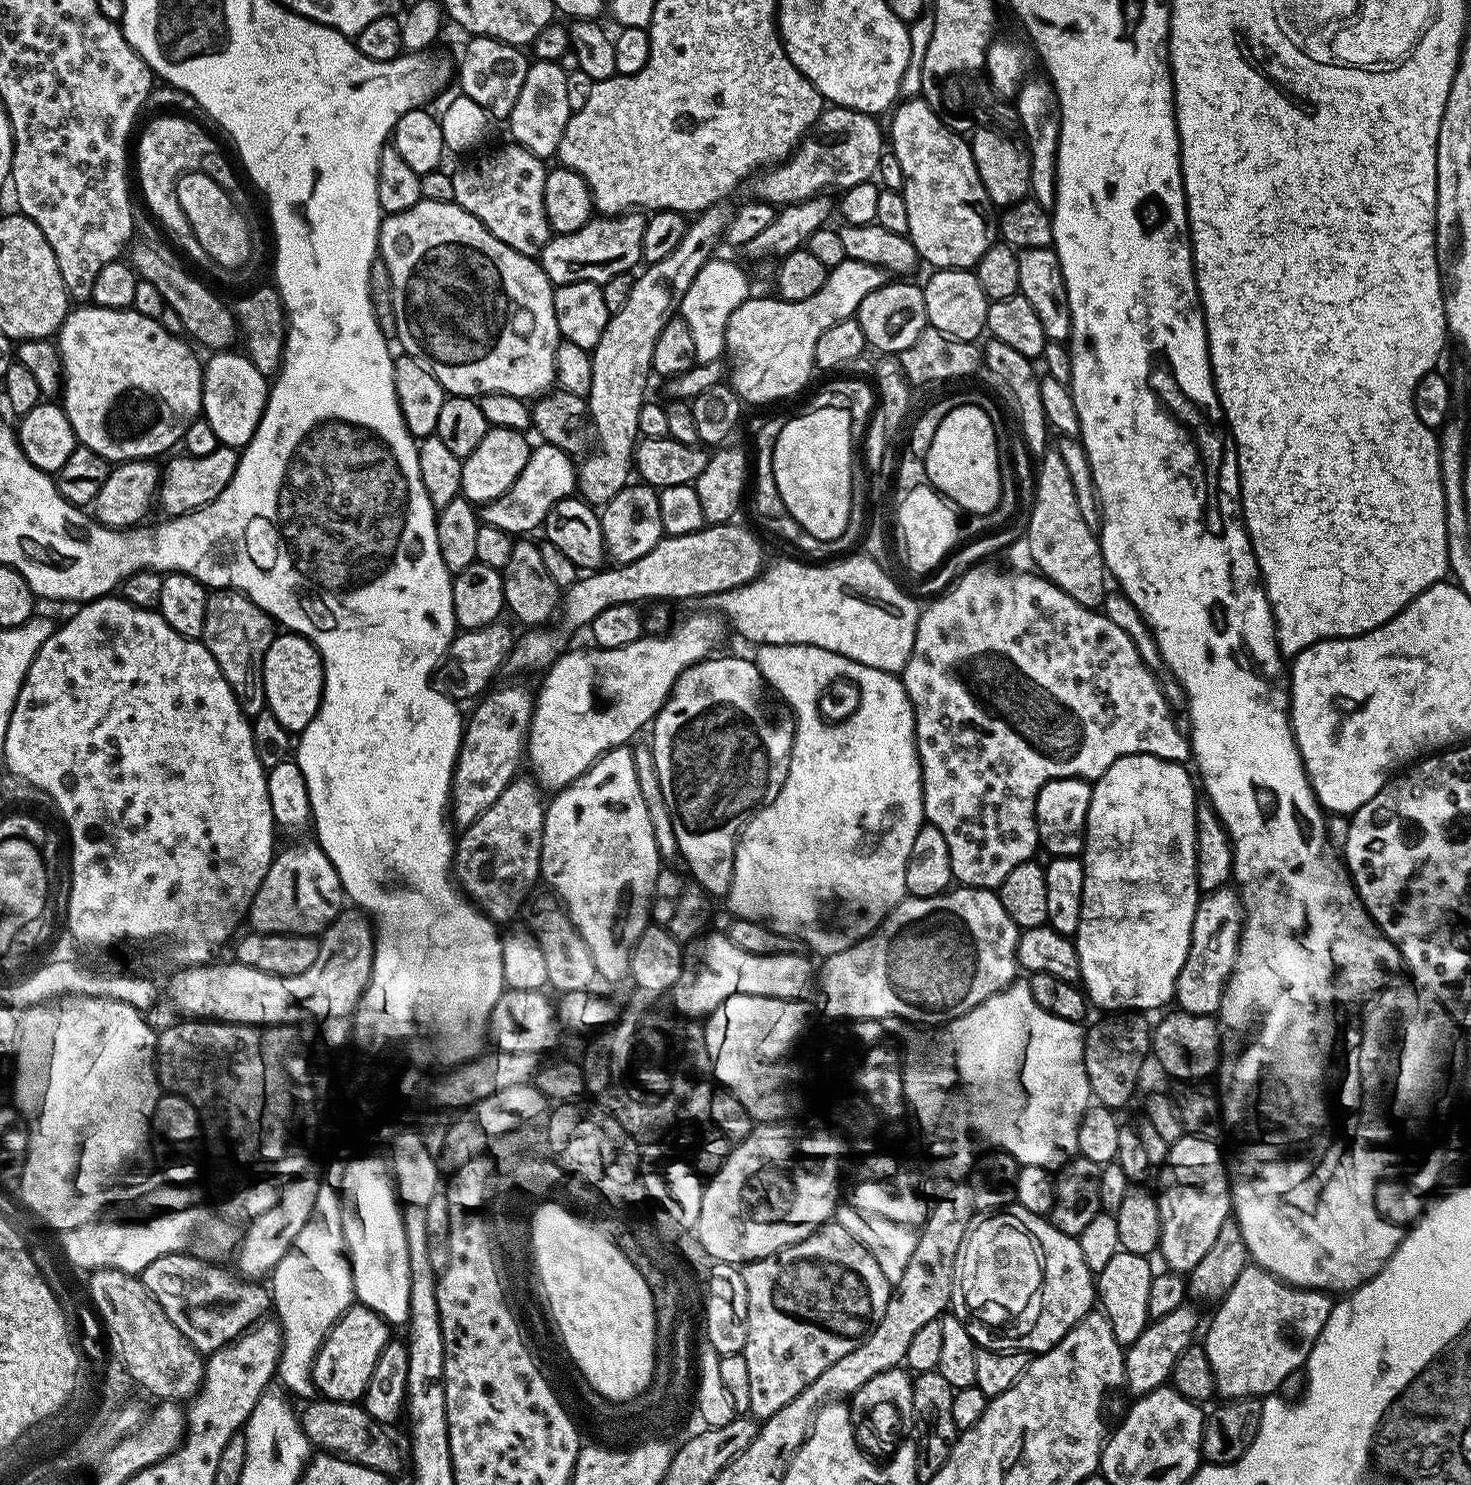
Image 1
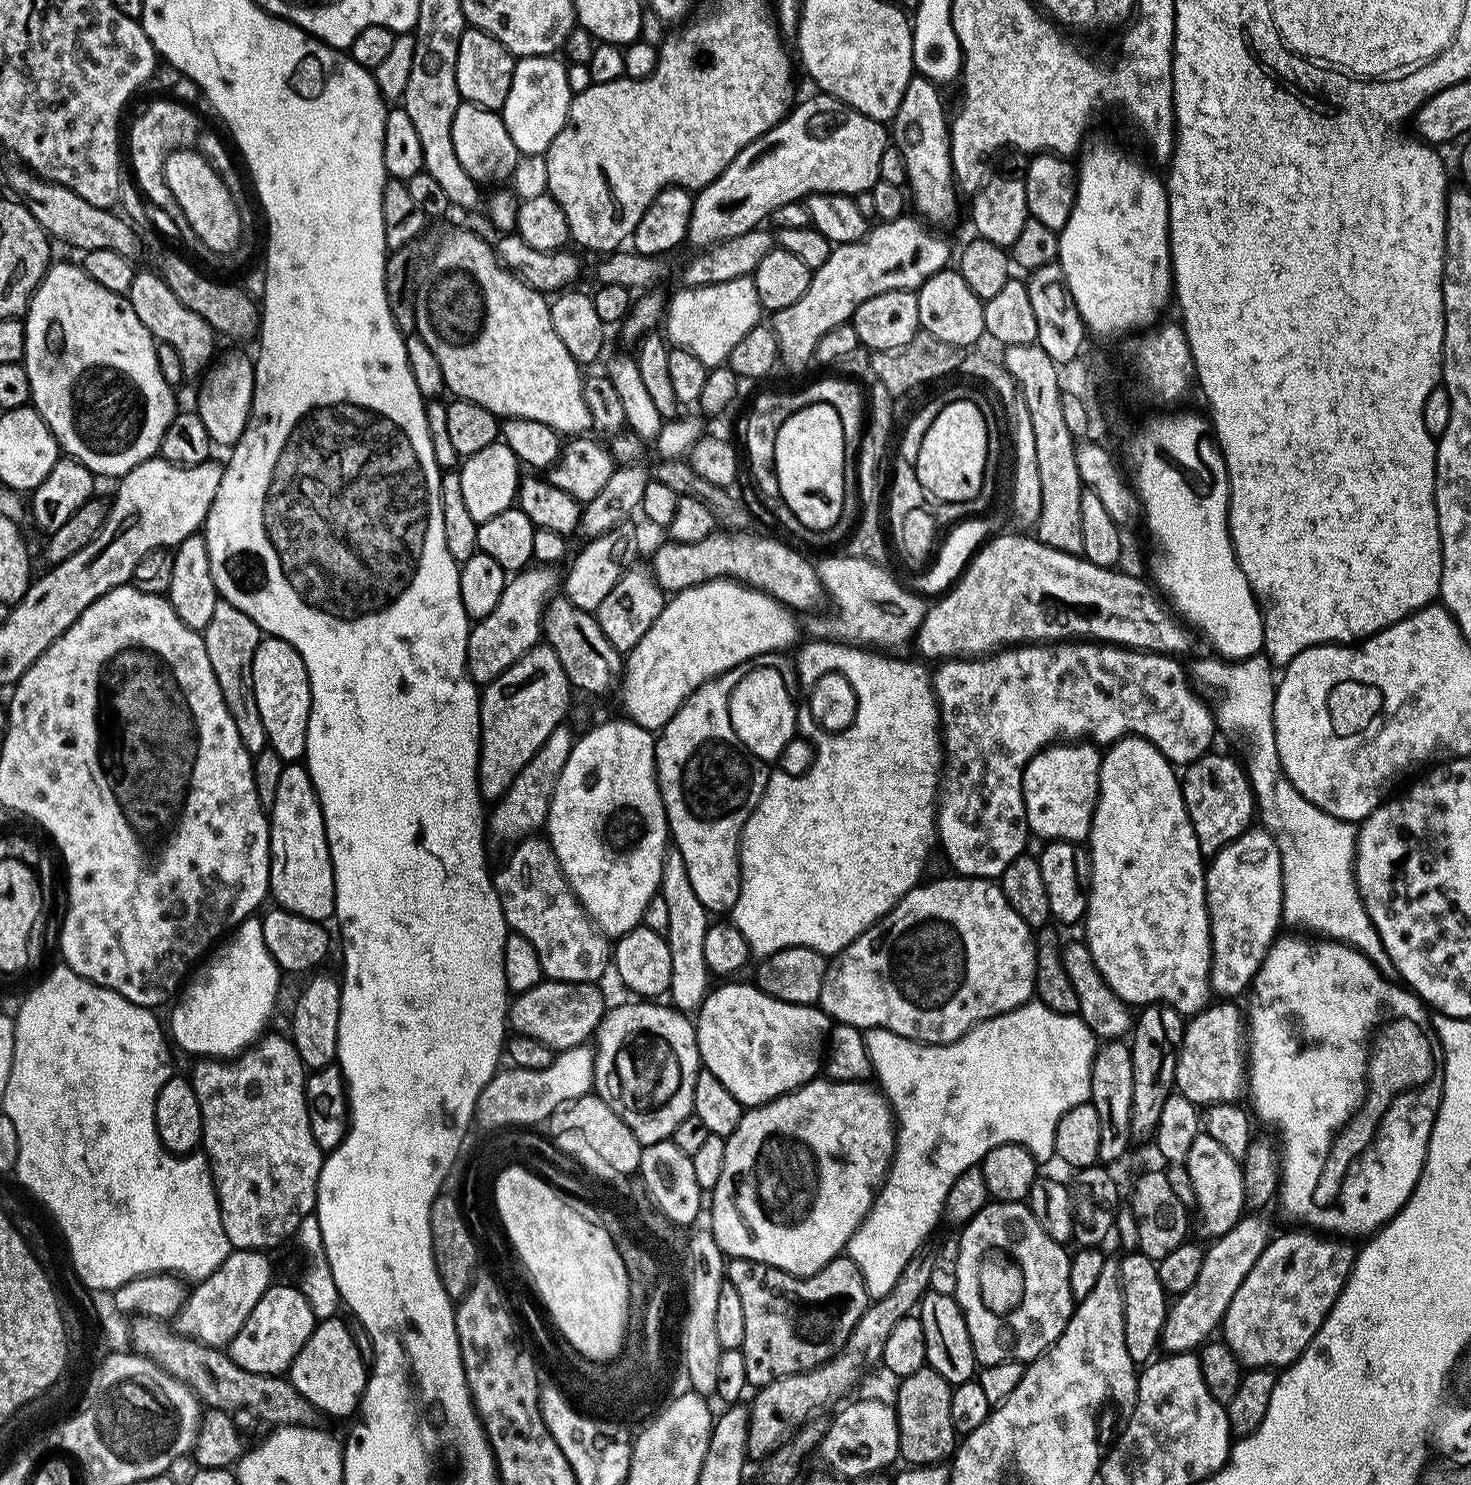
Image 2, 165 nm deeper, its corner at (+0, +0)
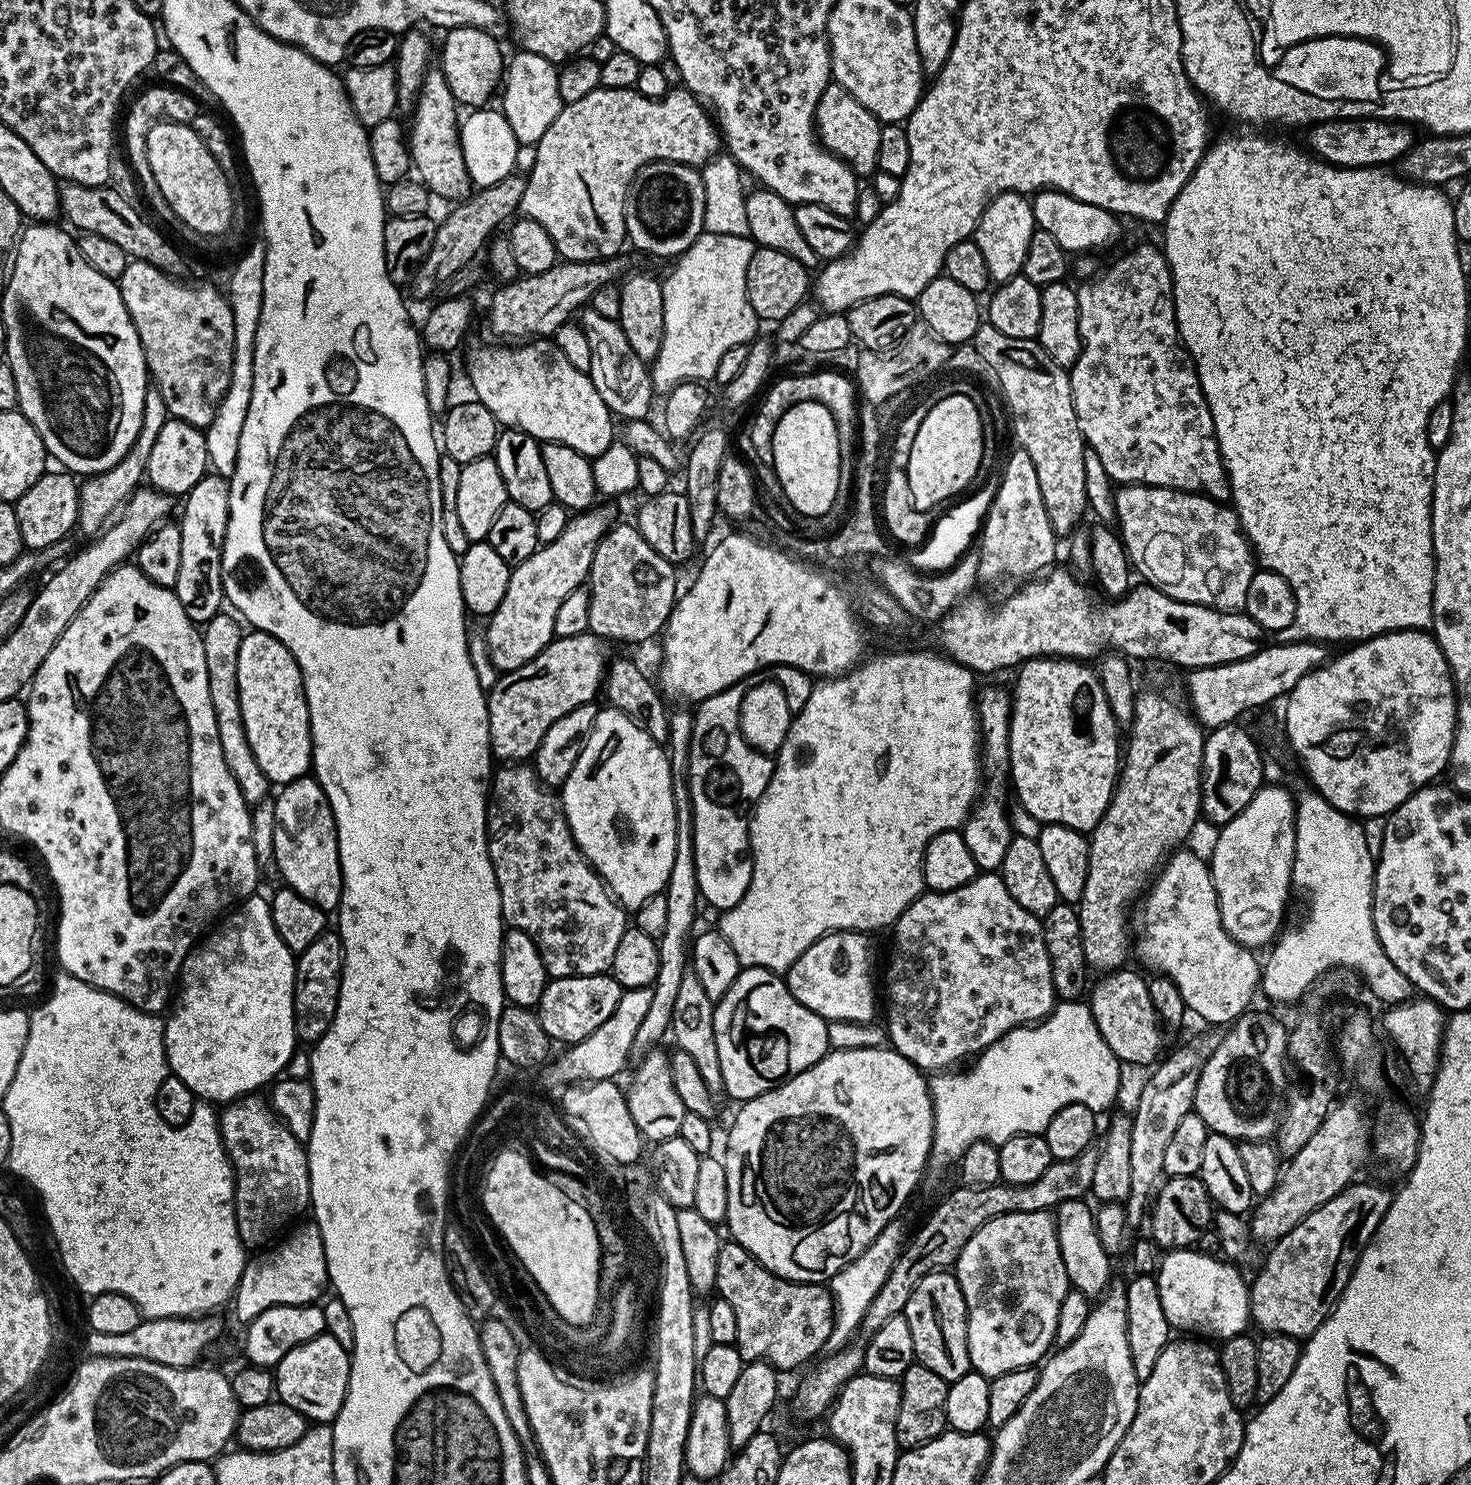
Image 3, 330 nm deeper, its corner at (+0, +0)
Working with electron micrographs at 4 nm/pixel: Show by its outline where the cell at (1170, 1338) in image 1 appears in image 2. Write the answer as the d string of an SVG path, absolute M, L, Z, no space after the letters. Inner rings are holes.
M1245 1214L1238 1223L1226 1234L1215 1237L1212 1245L1204 1248L1204 1257L1199 1267L1198 1278L1184 1293L1177 1295L1171 1301L1168 1317L1162 1326L1160 1342L1165 1353L1192 1352L1199 1349L1217 1331L1218 1325L1223 1321L1226 1310L1230 1306L1230 1298L1238 1291L1238 1286L1254 1270L1254 1262L1262 1254L1268 1244L1270 1231L1268 1224L1260 1214Z

